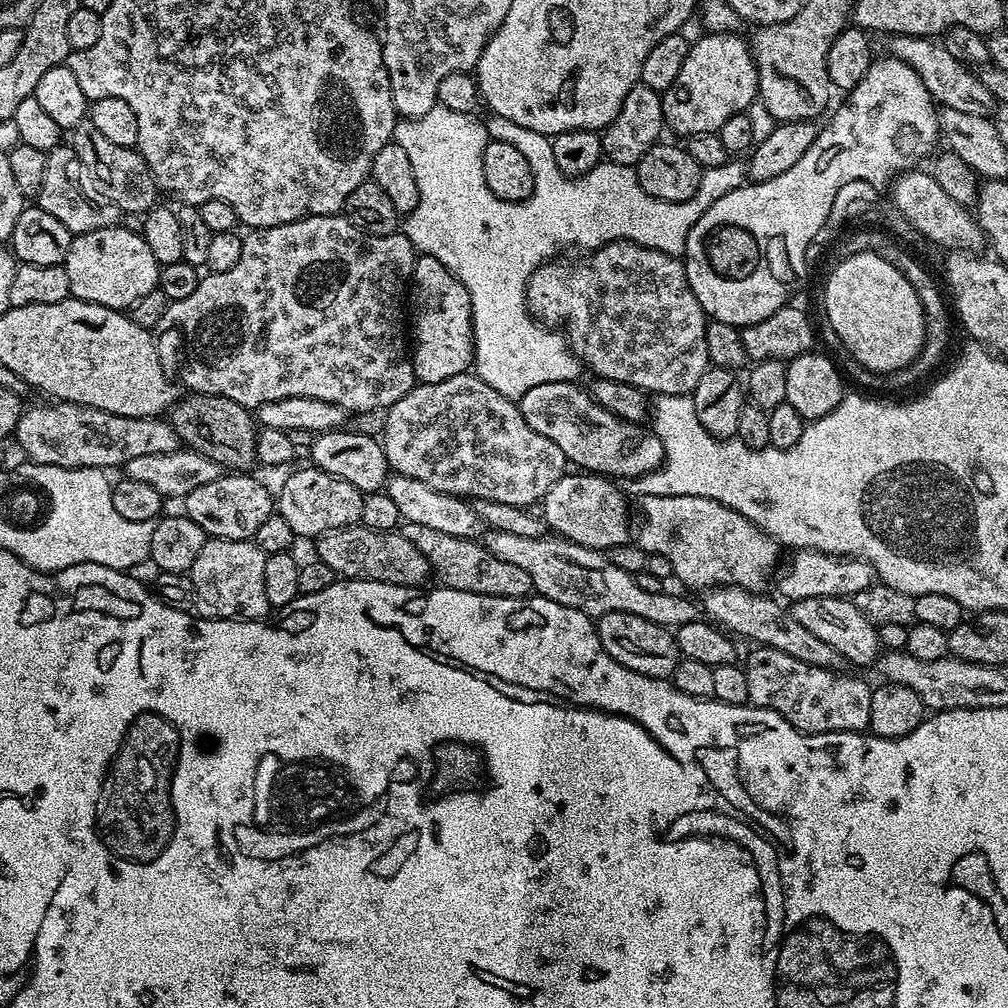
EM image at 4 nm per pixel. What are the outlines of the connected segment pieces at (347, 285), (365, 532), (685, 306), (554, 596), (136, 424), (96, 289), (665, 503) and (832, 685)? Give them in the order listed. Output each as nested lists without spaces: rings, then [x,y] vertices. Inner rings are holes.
[[[344,214],[307,216],[282,226],[257,228],[249,231],[247,235],[243,237],[242,258],[238,258],[238,262],[230,266],[230,270],[205,275],[198,290],[194,290],[194,294],[190,294],[190,298],[182,302],[183,307],[188,308],[180,316],[180,328],[184,331],[185,342],[188,343],[188,357],[185,358],[184,369],[180,372],[181,378],[184,379],[183,387],[193,393],[230,398],[249,410],[261,408],[266,402],[278,402],[282,398],[316,398],[322,402],[334,402],[349,414],[376,411],[379,413],[394,406],[398,398],[406,398],[408,391],[418,383],[416,372],[412,369],[410,344],[409,341],[408,344],[404,341],[406,293],[410,288],[412,271],[418,255],[410,238],[406,238],[400,230],[392,232],[389,236],[364,232],[358,226],[354,226]]]
[[[353,526],[350,528],[339,528],[338,530],[330,530],[324,536],[319,537],[315,541],[315,555],[322,562],[326,562],[326,566],[330,566],[330,570],[336,572],[337,577],[346,580],[369,580],[370,582],[386,582],[394,586],[406,586],[407,588],[419,589],[419,584],[424,584],[430,577],[430,565],[426,554],[422,554],[422,550],[418,550],[418,546],[414,546],[414,542],[410,542],[410,538],[404,536],[403,531],[379,532],[378,530],[370,530],[363,526]]]
[[[611,240],[608,244],[595,249],[591,254],[581,256],[584,257],[574,261],[573,264],[563,264],[560,258],[556,258],[534,269],[532,277],[528,279],[526,285],[526,303],[533,318],[545,326],[559,326],[563,329],[568,337],[568,347],[580,359],[581,365],[587,371],[588,368],[592,371],[593,377],[601,376],[602,378],[610,378],[614,382],[626,382],[630,386],[640,388],[646,394],[662,396],[687,396],[691,394],[698,386],[698,378],[702,378],[702,374],[706,374],[706,370],[710,367],[706,354],[706,326],[709,317],[705,316],[698,298],[694,298],[694,290],[690,290],[683,259],[636,244],[632,240]]]
[[[489,531],[483,537],[482,544],[494,558],[500,558],[526,570],[539,595],[562,606],[570,606],[587,616],[599,618],[611,612],[638,614],[638,618],[646,618],[646,622],[654,622],[669,630],[701,619],[702,608],[697,601],[695,604],[684,596],[675,596],[671,590],[650,594],[638,587],[635,576],[631,576],[626,570],[618,570],[618,566],[613,566],[604,557],[603,551],[578,546],[555,534],[521,538],[518,534]]]
[[[44,402],[37,408],[21,411],[20,421],[14,433],[14,440],[20,443],[27,459],[33,464],[49,464],[63,468],[123,469],[126,462],[146,454],[170,454],[181,447],[178,434],[167,419],[155,416],[119,416],[106,410],[87,408],[84,404],[67,402]]]
[[[124,227],[90,230],[81,236],[72,237],[70,250],[62,266],[66,270],[66,278],[70,278],[70,293],[75,299],[85,300],[91,304],[101,304],[107,308],[128,310],[158,288],[161,264],[154,258],[154,254],[150,254],[150,246],[146,246],[143,235],[139,231],[131,232]]]
[[[690,494],[681,496],[646,496],[641,495],[640,516],[644,521],[638,524],[638,543],[649,554],[662,554],[672,567],[672,575],[681,580],[688,588],[707,590],[721,584],[738,586],[739,588],[763,589],[768,580],[768,571],[781,563],[781,545],[773,536],[766,534],[754,522],[750,522],[742,514],[730,510],[730,506],[722,506],[722,502],[714,502],[714,498],[698,498]]]
[[[763,646],[751,650],[748,661],[742,664],[750,690],[749,705],[769,708],[809,736],[823,732],[864,732],[868,728],[873,685],[862,677],[798,662],[798,658],[790,658],[782,650]]]

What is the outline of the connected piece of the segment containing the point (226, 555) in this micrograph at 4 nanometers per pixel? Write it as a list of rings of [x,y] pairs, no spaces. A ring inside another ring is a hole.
[[[210,538],[202,546],[190,573],[196,595],[195,611],[205,620],[264,620],[270,605],[264,588],[266,556],[252,540],[217,540]]]

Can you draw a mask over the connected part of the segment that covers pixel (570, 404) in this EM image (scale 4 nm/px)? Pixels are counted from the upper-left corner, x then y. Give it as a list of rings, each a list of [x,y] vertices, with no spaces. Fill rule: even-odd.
[[[567,380],[566,382],[542,382],[538,386],[524,388],[521,396],[518,396],[522,418],[526,418],[528,425],[533,430],[538,430],[538,434],[550,438],[550,442],[554,442],[558,450],[562,450],[564,459],[569,465],[577,464],[580,467],[577,469],[585,473],[609,478],[617,478],[616,476],[635,478],[656,471],[664,463],[664,447],[655,431],[620,420],[614,414],[610,414],[610,410],[602,410],[602,406],[594,402],[591,391],[584,389],[583,392],[580,386],[579,383]]]

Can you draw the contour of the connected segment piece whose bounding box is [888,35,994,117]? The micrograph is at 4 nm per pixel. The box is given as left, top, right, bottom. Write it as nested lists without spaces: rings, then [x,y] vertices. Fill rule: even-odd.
[[[893,35],[888,44],[891,59],[906,62],[922,78],[926,90],[937,105],[952,110],[962,110],[965,114],[978,114],[991,117],[994,112],[994,97],[979,75],[975,76],[969,65],[963,64],[958,58],[944,49],[939,39],[926,36]]]

